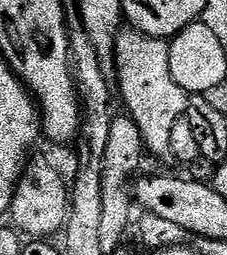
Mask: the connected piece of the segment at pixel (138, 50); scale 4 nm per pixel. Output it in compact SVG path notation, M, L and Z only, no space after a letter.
M123 28L114 44L114 71L116 74L116 93L122 96L130 117L134 120L133 128L143 137L145 150L164 161L171 160L172 127L181 117L186 115L188 94L172 79L172 63L170 62L170 41L160 37L149 37L138 29Z

